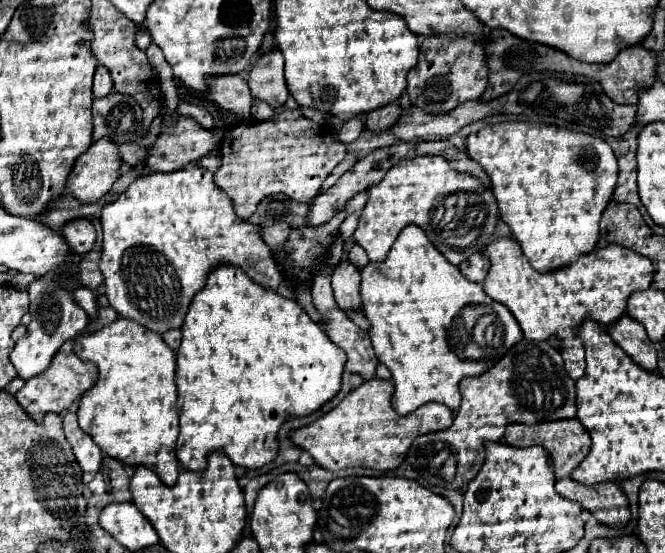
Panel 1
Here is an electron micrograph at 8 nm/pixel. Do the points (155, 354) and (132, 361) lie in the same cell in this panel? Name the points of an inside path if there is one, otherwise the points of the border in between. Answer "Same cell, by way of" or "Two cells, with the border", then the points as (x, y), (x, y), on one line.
Same cell, by way of (145, 360)

